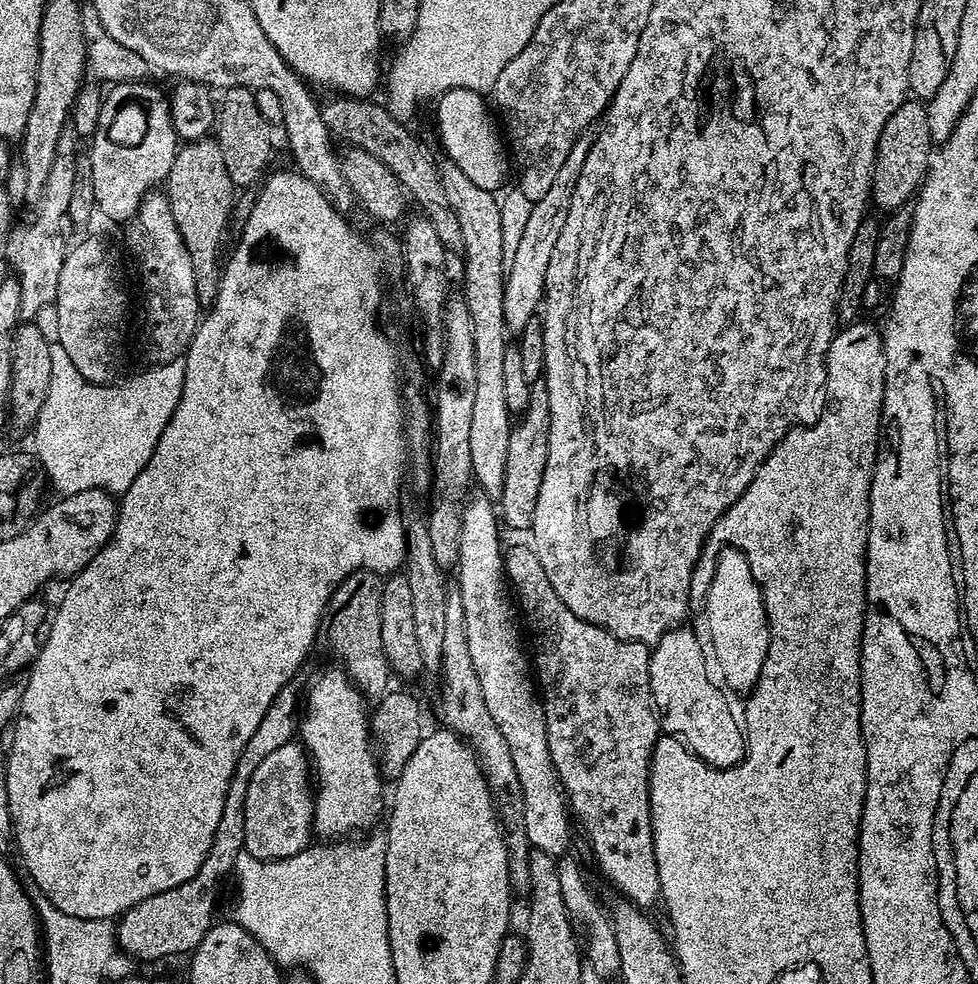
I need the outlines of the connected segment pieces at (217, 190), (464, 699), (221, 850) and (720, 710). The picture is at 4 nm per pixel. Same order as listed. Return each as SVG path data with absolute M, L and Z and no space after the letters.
M215 138L190 140L177 147L174 166L170 166L170 174L166 181L166 195L170 202L170 210L174 214L174 222L178 226L178 234L182 234L182 242L186 242L186 254L190 254L190 266L194 266L196 296L201 305L210 306L216 301L220 285L222 271L220 247L224 244L224 231L228 228L228 219L230 221L233 219L234 205L238 199L238 192L230 174L226 174L226 162L222 162L220 143Z
M459 591L448 593L446 606L446 642L442 646L442 662L440 672L444 676L444 685L440 688L440 720L445 729L462 737L472 745L480 769L488 780L488 787L494 793L494 799L500 809L498 815L505 831L504 841L508 847L508 869L512 891L516 894L528 892L530 886L530 870L528 854L530 845L524 833L524 818L519 803L508 806L508 791L516 788L516 771L510 759L510 746L506 746L506 738L502 738L502 730L494 723L490 710L486 710L486 698L482 698L482 686L478 686L478 674L474 674L474 662L470 662L470 646L466 642L464 615L462 614L462 598Z
M231 776L221 821L210 844L210 854L206 856L194 878L182 883L181 886L163 891L162 894L143 899L119 917L116 924L116 939L120 949L131 959L158 960L176 954L187 955L195 951L198 942L208 933L216 918L214 910L220 882L235 871L238 854L245 851L244 812L247 790L247 784L240 784L240 780Z
M688 626L669 628L667 634L655 644L650 652L652 702L659 715L661 729L667 735L680 741L688 751L693 752L698 759L706 761L711 768L733 768L744 758L746 733L737 713L736 716L732 713L727 698L720 693L721 685L719 683L716 685L712 681L712 676L708 673L710 660L706 655L706 648L702 640L701 644L699 638L688 629Z

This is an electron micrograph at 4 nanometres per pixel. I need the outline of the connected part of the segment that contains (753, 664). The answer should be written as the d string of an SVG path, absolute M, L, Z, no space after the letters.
M727 546L721 547L719 552L712 581L708 584L708 597L704 600L704 616L708 619L707 643L715 667L717 664L724 675L723 683L728 683L736 692L747 694L758 682L768 653L768 615L764 609L760 583L754 578L750 562L743 552Z

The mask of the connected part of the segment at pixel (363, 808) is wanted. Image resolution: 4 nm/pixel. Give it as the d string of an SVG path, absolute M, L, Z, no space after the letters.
M335 666L336 668L328 668L316 681L312 684L312 689L308 692L308 705L303 705L302 719L298 724L298 740L304 751L307 753L307 758L310 761L311 767L314 769L314 797L315 804L313 806L313 822L312 826L317 837L328 836L324 838L348 838L359 828L371 829L376 819L380 816L380 784L382 785L382 777L380 775L380 766L378 763L377 753L374 751L374 737L370 731L370 708L366 703L366 697L351 680L348 679L348 673L343 667Z

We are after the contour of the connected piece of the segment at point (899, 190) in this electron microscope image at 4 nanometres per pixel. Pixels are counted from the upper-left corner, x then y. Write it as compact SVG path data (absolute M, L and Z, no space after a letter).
M915 98L905 99L904 103L898 106L898 110L890 114L886 126L882 126L880 131L876 147L876 164L872 167L871 203L884 208L885 213L905 207L924 183L933 155L934 145L930 138L928 109Z

